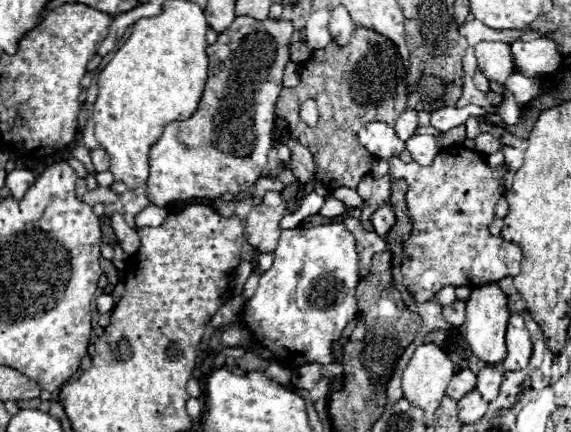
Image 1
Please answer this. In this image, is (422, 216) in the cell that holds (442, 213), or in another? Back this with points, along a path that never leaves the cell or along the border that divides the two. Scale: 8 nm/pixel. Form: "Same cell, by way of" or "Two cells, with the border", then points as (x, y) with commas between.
Same cell, by way of (433, 216)

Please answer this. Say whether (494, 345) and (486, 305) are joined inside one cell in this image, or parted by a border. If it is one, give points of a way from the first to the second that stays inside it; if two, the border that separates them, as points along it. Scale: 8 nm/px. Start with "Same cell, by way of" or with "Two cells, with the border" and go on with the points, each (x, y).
Same cell, by way of (481, 321)

